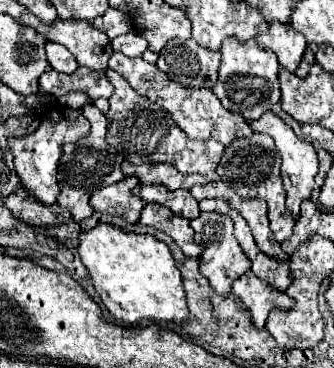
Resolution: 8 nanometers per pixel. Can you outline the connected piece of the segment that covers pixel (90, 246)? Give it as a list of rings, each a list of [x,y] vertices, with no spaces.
[[[99,225],[81,233],[79,255],[103,305],[117,321],[135,323],[141,319],[151,319],[183,323],[189,319],[183,279],[175,267],[169,247],[159,239],[151,235],[127,233],[115,225]]]

